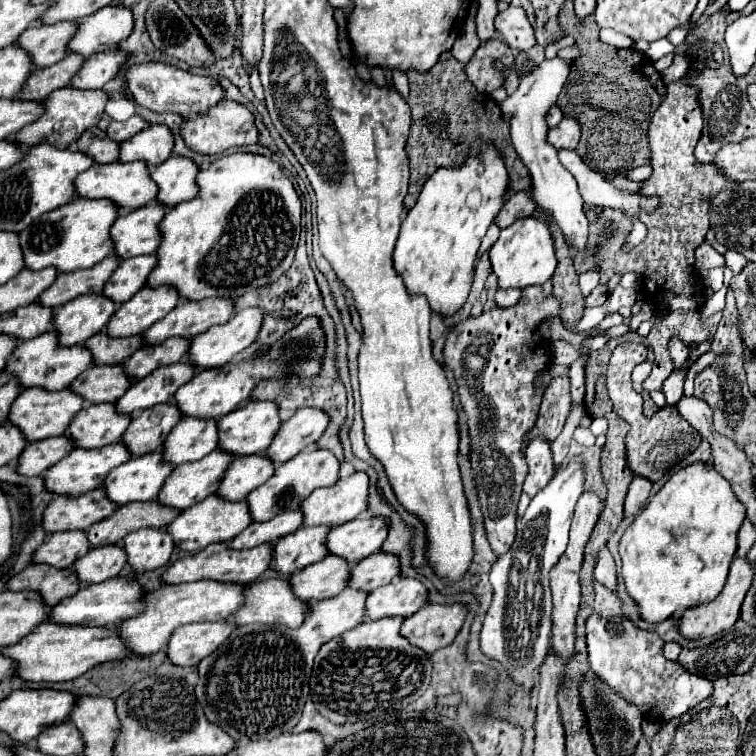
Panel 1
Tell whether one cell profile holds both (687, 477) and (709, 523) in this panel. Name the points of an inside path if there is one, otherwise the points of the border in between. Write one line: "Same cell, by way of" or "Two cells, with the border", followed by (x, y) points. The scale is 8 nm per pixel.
Same cell, by way of (698, 500)

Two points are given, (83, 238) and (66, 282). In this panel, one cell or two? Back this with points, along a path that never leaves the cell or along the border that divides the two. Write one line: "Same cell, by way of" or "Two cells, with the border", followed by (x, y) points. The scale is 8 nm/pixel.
Two cells, with the border (58, 272), (68, 273), (71, 271), (88, 269), (93, 267), (93, 265), (100, 263), (109, 255), (114, 254)

